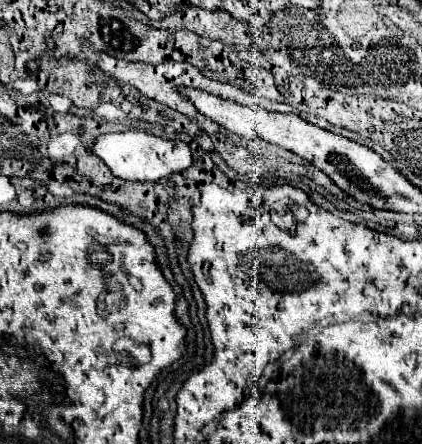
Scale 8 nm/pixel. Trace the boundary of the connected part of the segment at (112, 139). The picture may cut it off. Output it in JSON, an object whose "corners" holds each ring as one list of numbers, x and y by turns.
{"corners":[[144,131,100,135,92,145,92,153,106,163,114,177,120,177,124,181,158,181,170,177,172,173,180,173,192,165,192,153,186,143,160,139]]}

